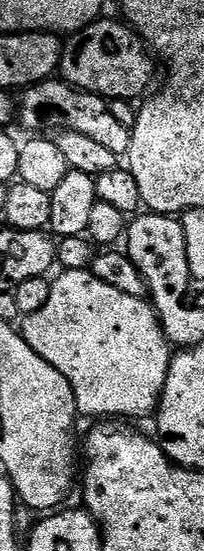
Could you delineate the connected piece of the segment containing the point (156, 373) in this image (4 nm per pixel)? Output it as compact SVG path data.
M90 268L85 269L68 269L60 272L60 277L54 278L52 294L49 301L45 303L40 310L35 313L26 314L21 321L21 332L23 338L44 357L50 365L57 367L71 380L71 386L75 388L75 398L77 399L77 407L80 414L91 417L99 417L95 419L115 419L120 413L123 417L143 417L146 413L154 414L159 407L159 400L163 397L163 388L167 382L167 373L171 369L171 359L173 356L173 346L167 339L165 326L158 313L155 312L155 306L150 300L142 301L139 297L134 297L131 293L126 293L126 288L113 285L109 281L104 281L98 277L96 273L91 272Z

